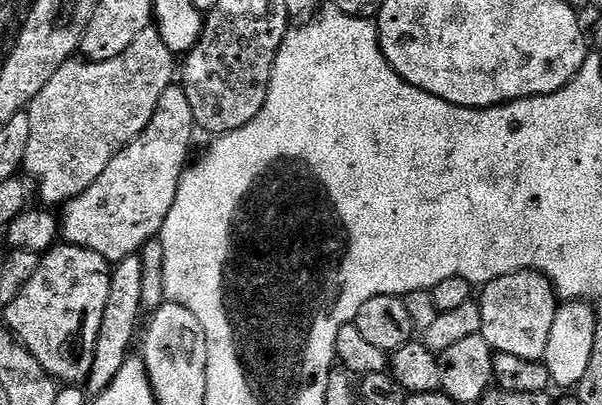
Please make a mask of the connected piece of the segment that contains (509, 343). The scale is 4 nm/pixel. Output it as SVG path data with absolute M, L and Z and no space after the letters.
M517 272L504 278L496 278L481 289L482 300L478 304L482 319L481 335L488 346L499 356L512 354L531 362L545 361L548 350L548 334L552 334L552 322L560 307L559 297L553 285L538 272Z

